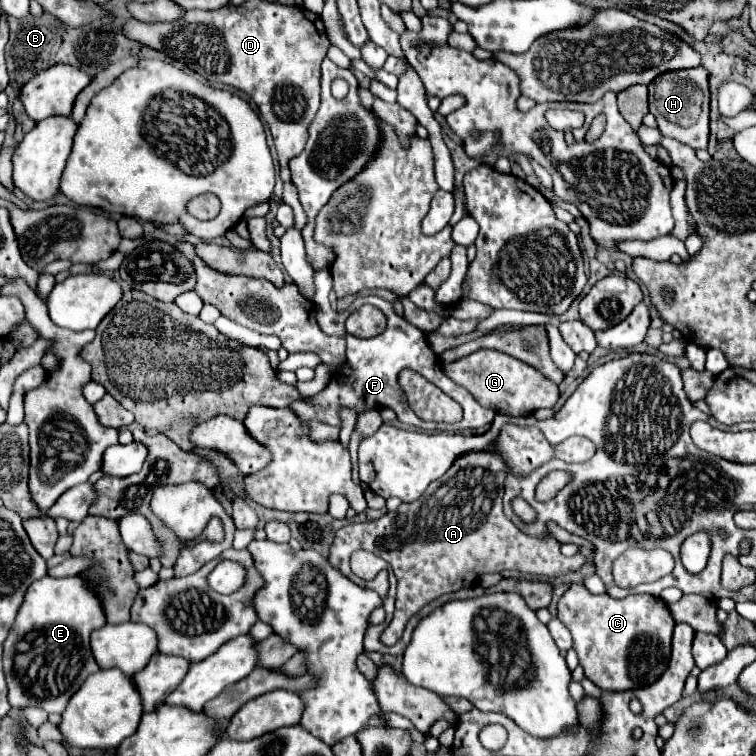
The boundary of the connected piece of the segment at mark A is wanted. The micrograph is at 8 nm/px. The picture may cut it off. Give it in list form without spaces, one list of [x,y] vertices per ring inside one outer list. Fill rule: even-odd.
[[[505,424],[493,440],[491,450],[461,454],[439,480],[429,484],[419,500],[401,504],[395,512],[387,512],[379,520],[349,524],[337,530],[329,562],[351,580],[357,578],[349,570],[349,554],[355,550],[369,550],[391,564],[397,576],[397,602],[393,620],[381,634],[385,646],[393,646],[401,638],[407,620],[427,602],[473,582],[477,584],[481,570],[483,574],[517,570],[549,578],[571,574],[583,566],[583,554],[561,558],[561,544],[555,538],[531,538],[517,530],[503,514],[503,486],[507,474],[525,478],[525,474],[537,470],[537,466],[553,456],[565,462],[585,462],[593,454],[595,444],[587,438],[575,436],[551,446],[543,434],[535,434],[535,428]]]

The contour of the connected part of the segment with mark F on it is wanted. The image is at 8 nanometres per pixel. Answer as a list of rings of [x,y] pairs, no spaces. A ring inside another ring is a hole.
[[[327,270],[323,272],[315,272],[313,276],[315,280],[315,308],[317,308],[317,323],[321,330],[328,336],[341,336],[346,342],[346,359],[347,364],[351,366],[351,374],[333,374],[329,384],[311,400],[295,400],[289,408],[297,414],[297,418],[301,418],[303,424],[307,424],[309,428],[309,438],[313,440],[339,440],[339,432],[341,432],[341,410],[343,408],[351,408],[357,414],[363,414],[371,408],[391,408],[397,418],[407,424],[407,426],[417,426],[423,430],[443,430],[443,432],[459,432],[459,430],[469,430],[469,428],[483,428],[489,426],[493,422],[495,412],[489,408],[483,408],[463,386],[457,386],[453,380],[449,380],[443,370],[441,370],[441,362],[439,358],[429,350],[427,338],[419,328],[409,326],[409,322],[401,316],[397,316],[393,312],[393,306],[389,302],[385,302],[383,298],[377,296],[365,296],[365,298],[355,298],[355,302],[349,306],[349,310],[345,312],[335,312],[329,304],[329,294],[332,290],[332,278]],[[363,304],[373,304],[377,306],[385,316],[387,316],[387,328],[383,334],[373,336],[373,338],[359,338],[353,336],[345,330],[345,320],[347,316],[355,310],[361,308]],[[403,368],[413,368],[415,372],[423,374],[429,382],[433,382],[437,388],[445,390],[447,396],[451,396],[453,400],[457,400],[463,406],[463,420],[457,424],[433,424],[433,422],[419,422],[417,416],[413,414],[413,410],[407,406],[405,394],[401,392],[399,384],[397,384],[397,374]]]

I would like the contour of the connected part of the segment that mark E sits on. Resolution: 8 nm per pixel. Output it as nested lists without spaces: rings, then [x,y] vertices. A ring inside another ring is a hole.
[[[79,576],[35,580],[27,588],[15,624],[3,644],[9,702],[15,708],[37,706],[49,714],[61,714],[85,678],[99,670],[89,648],[89,634],[103,624],[105,616],[99,598]]]

